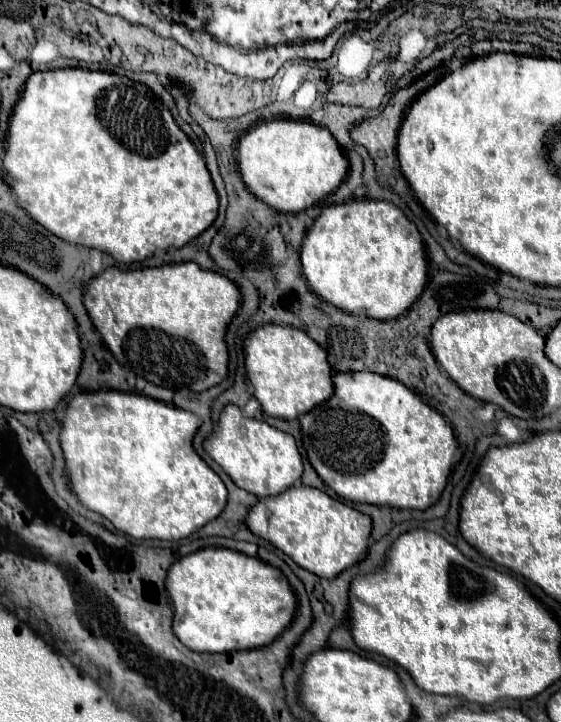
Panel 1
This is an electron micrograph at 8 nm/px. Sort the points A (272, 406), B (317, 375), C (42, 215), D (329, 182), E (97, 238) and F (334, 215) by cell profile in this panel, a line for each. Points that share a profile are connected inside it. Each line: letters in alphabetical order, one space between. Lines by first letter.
A B
C E
D
F

